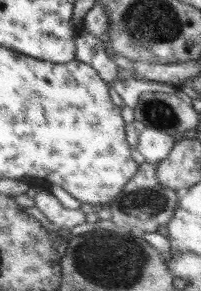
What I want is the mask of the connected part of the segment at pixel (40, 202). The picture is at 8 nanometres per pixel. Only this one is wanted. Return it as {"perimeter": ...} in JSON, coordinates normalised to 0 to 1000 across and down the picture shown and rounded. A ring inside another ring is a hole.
{"perimeter":[[[214,649],[144,698],[214,729],[224,749],[254,770],[274,770],[284,784],[363,787],[368,777],[393,777],[423,763],[428,735],[413,725],[318,715],[249,653]]]}

